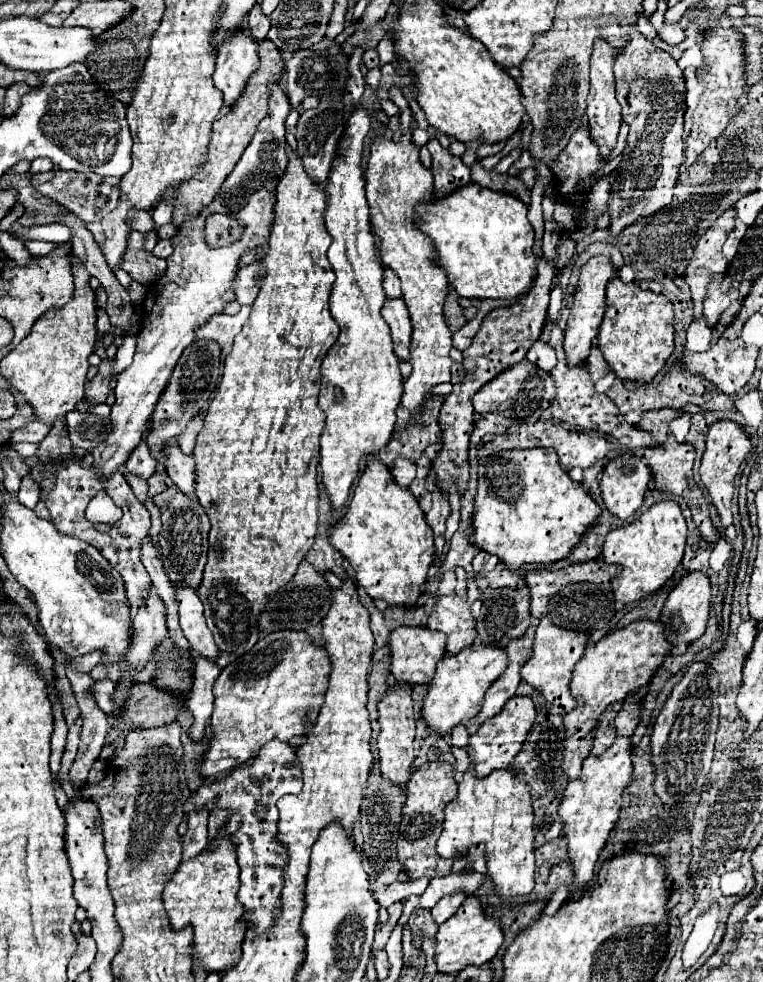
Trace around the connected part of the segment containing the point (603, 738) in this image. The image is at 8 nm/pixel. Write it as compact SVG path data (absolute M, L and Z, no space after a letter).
M609 712L603 714L601 724L599 724L597 730L595 730L591 754L597 754L597 756L599 756L599 754L605 752L605 750L611 746L611 742L615 740L615 724L613 724L613 720L615 720L615 714L609 714Z

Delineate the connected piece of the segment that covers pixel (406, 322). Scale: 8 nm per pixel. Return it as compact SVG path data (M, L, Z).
M387 300L381 310L385 322L391 328L393 352L399 360L409 360L409 344L411 344L411 320L409 310L403 300Z

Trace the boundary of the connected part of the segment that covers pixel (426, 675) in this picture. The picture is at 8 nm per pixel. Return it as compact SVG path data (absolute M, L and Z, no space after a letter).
M401 626L391 632L389 636L389 648L391 648L391 674L397 678L397 682L407 682L407 684L429 684L437 662L445 656L445 642L447 636L443 632L435 632L429 628L409 628Z

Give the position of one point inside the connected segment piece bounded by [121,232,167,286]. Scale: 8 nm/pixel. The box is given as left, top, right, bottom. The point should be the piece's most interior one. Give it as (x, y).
(142, 266)

